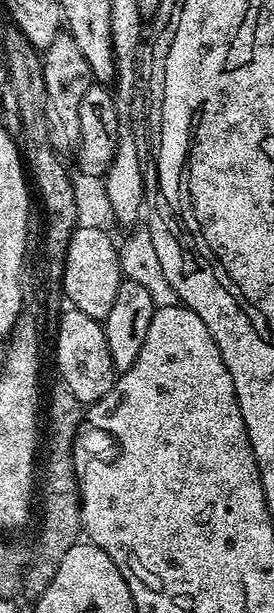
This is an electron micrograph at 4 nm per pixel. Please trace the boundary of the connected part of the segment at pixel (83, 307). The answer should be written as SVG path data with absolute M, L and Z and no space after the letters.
M78 226L65 254L64 298L70 299L69 303L73 309L100 321L104 321L107 313L111 313L115 293L119 293L119 285L123 278L119 247L115 239L113 243L109 235L111 235L110 232L103 228Z

